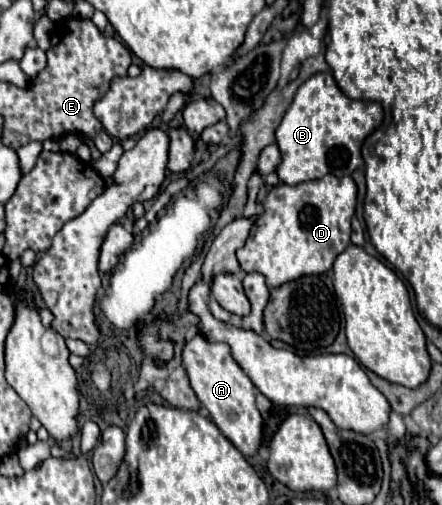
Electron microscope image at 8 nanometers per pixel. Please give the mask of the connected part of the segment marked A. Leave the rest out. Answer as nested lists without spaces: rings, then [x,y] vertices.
[[[196,333],[194,339],[186,341],[182,361],[188,371],[190,385],[196,397],[210,411],[212,421],[218,425],[224,437],[244,457],[256,455],[260,449],[260,441],[262,441],[262,415],[256,409],[254,385],[252,381],[248,381],[248,375],[240,369],[240,365],[232,361],[232,355],[228,353],[228,345],[210,343],[204,337],[200,337],[200,333]]]

